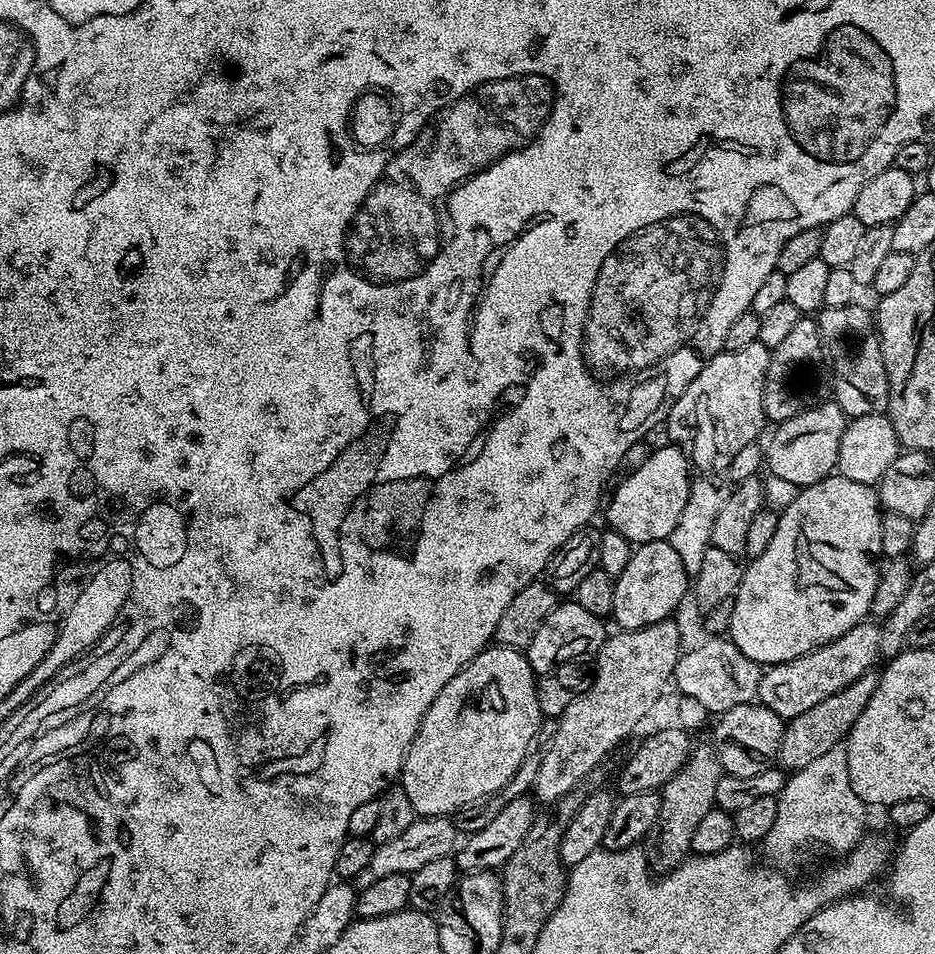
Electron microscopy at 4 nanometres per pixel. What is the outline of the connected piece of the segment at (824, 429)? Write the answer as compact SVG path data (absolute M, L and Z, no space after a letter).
M818 402L789 420L783 420L771 430L772 437L764 448L764 464L771 475L794 482L796 487L809 488L814 482L826 479L836 472L838 446L842 446L842 434L846 417L834 402Z

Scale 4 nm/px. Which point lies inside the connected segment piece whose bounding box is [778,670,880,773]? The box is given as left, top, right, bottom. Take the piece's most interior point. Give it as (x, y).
(806, 738)

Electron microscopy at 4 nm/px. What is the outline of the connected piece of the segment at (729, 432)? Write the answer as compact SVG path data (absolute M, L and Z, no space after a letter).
M759 342L742 350L720 351L703 365L698 378L688 384L668 411L669 441L681 448L695 467L727 469L742 446L761 439L760 431L766 427L762 398L769 355L769 348Z

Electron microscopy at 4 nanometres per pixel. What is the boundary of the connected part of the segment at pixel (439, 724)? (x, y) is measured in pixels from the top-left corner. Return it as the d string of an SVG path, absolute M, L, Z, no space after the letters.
M489 646L483 652L479 652L462 671L454 674L454 678L450 678L450 682L446 682L446 686L442 686L438 698L434 698L430 710L424 716L422 723L420 723L420 729L414 738L414 742L408 747L408 752L404 756L404 766L400 769L398 777L399 787L403 788L406 798L410 798L410 806L414 806L417 817L451 817L459 808L479 804L480 801L488 799L489 796L496 795L506 786L506 782L510 782L510 778L514 778L514 774L518 770L518 766L522 766L526 754L533 751L536 744L536 735L542 723L540 707L538 706L538 694L536 693L537 679L538 677L533 672L527 655L521 649Z

